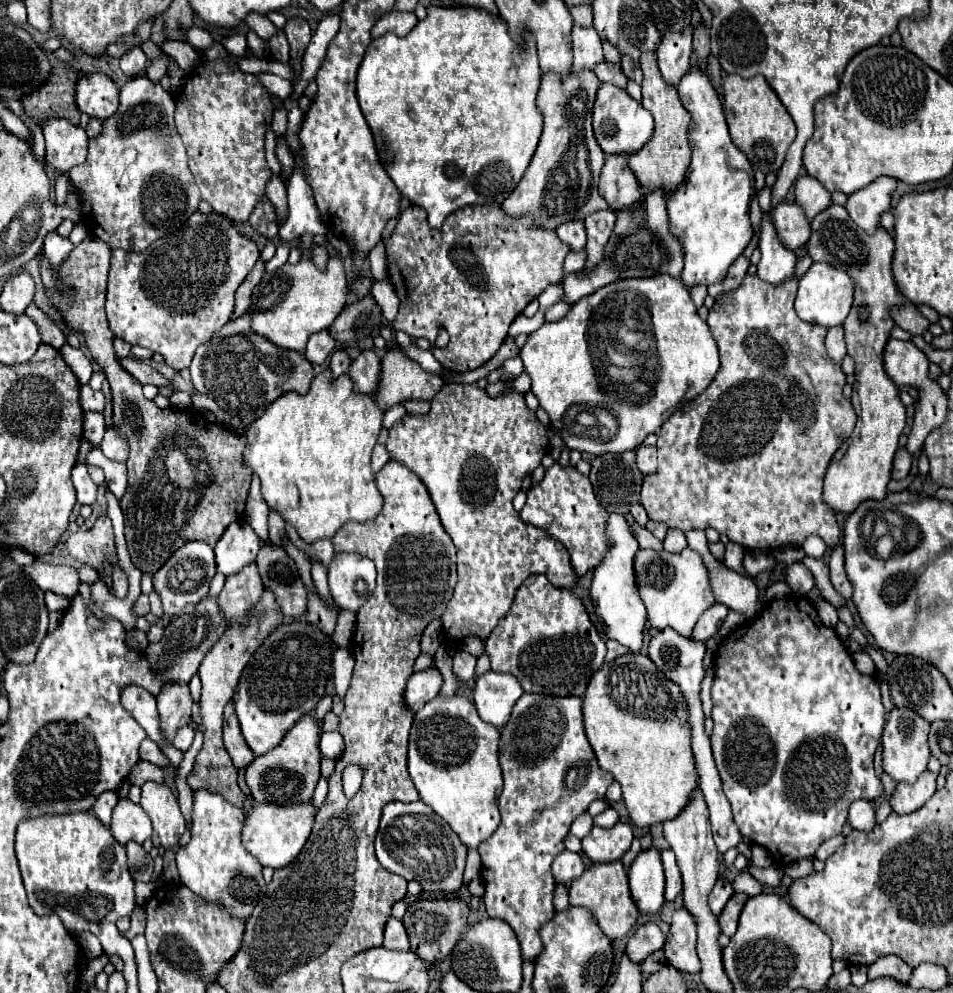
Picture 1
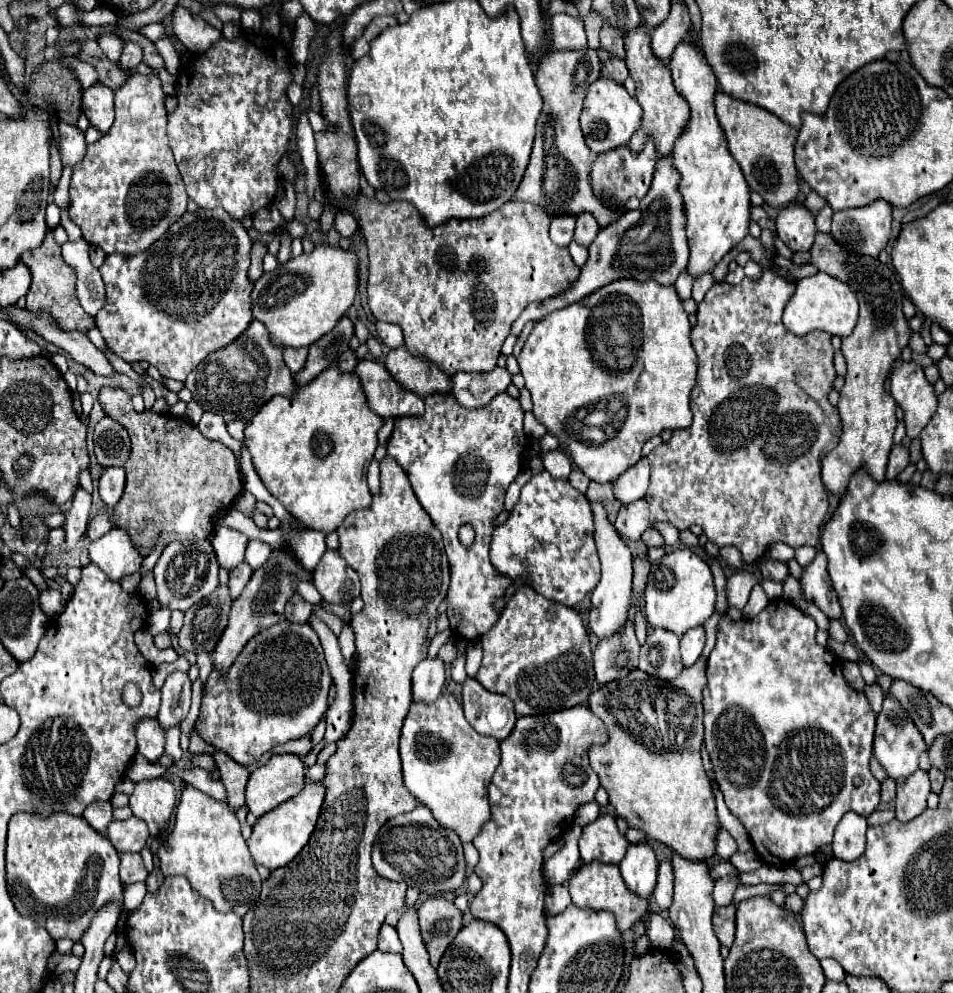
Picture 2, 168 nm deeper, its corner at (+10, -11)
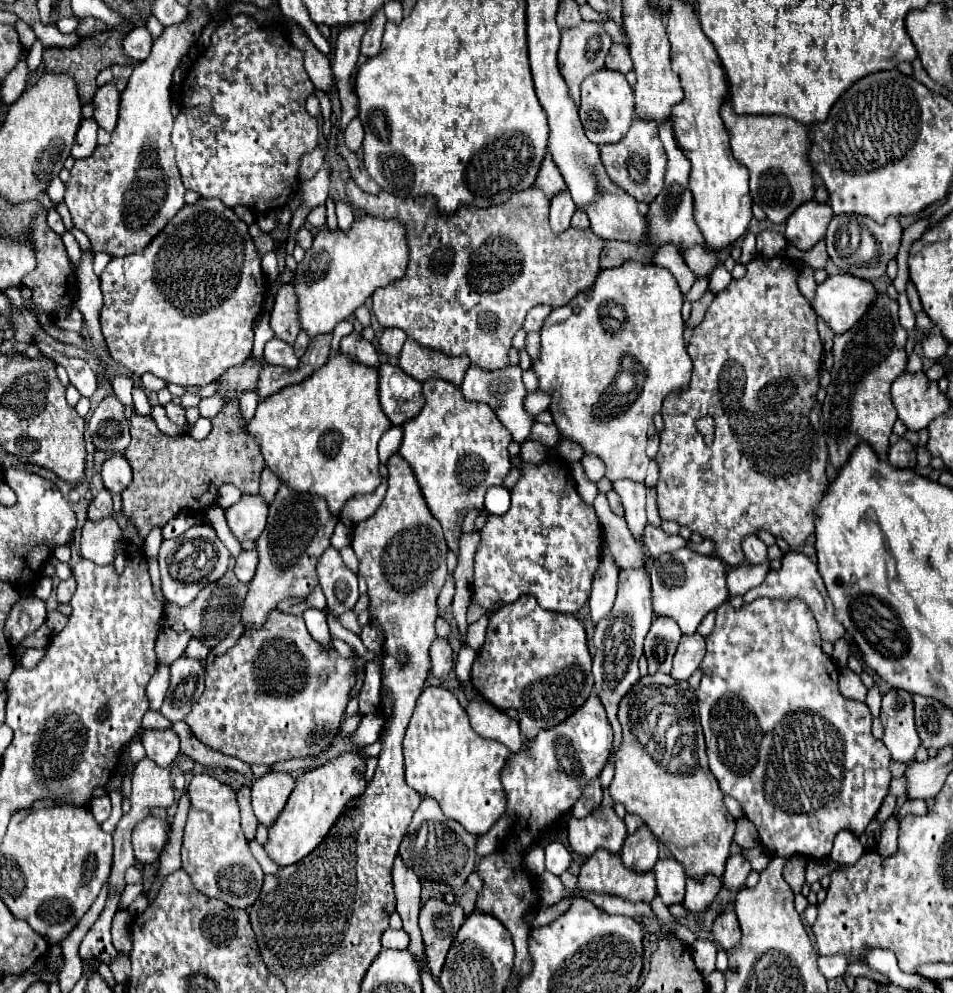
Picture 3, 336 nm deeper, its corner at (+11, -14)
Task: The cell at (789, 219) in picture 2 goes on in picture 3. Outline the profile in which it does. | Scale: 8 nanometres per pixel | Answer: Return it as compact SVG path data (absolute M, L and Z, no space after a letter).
M809 200L795 210L787 220L787 240L793 242L799 250L811 250L819 240L825 238L825 230L833 218L829 204L819 204Z

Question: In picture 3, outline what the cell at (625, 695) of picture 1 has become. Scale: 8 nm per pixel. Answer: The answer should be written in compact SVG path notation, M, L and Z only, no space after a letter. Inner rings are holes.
M665 674L643 676L635 684L635 690L631 690L631 694L619 704L619 722L623 726L623 742L613 758L615 778L609 786L611 798L621 802L629 814L639 814L643 818L651 832L671 850L673 858L685 866L689 878L699 882L705 876L723 878L735 836L735 818L727 812L719 782L709 770L693 688L689 688L687 682L675 682ZM639 726L643 726L643 742L639 742Z

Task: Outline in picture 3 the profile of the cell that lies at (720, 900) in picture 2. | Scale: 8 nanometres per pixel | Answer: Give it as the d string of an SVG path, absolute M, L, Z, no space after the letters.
M733 852L727 860L725 876L723 876L723 886L725 888L741 888L745 884L745 878L751 872L751 864L747 864L745 856L741 852Z

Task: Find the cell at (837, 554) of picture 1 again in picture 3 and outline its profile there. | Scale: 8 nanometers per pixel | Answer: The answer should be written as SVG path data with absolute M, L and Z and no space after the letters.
M787 552L787 554L783 556L783 560L781 560L781 568L779 568L779 570L769 570L767 578L763 580L763 584L751 588L751 590L743 596L743 600L749 604L749 602L753 602L753 600L757 600L757 598L761 598L761 596L781 598L781 600L783 600L783 598L791 598L791 596L801 596L801 598L811 606L811 610L813 610L813 614L815 614L815 620L817 620L817 624L819 624L819 632L821 632L821 638L823 638L823 640L827 640L827 642L837 642L839 638L845 636L845 628L843 628L841 622L837 622L837 618L835 618L833 602L831 602L831 598L829 598L827 592L825 592L823 580L821 580L821 576L819 576L819 572L817 572L817 564L811 562L811 560L809 560L805 554L801 554L801 552Z

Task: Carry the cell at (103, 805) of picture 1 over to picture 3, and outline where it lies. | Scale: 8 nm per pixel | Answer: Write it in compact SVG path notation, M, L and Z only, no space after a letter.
M109 796L93 798L93 800L89 802L89 808L91 808L91 814L95 816L95 820L97 820L99 824L103 824L103 822L109 818L109 814L111 814L111 800L109 800Z

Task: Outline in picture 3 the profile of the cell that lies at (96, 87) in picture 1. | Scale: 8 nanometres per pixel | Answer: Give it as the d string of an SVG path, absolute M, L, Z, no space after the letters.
M113 82L101 86L93 98L95 104L95 120L99 122L101 128L105 128L107 132L113 132L115 124L117 124L117 112L119 112L119 90L115 88Z

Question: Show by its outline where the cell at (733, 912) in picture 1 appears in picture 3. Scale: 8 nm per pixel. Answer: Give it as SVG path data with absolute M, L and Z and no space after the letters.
M725 912L721 914L715 924L713 924L713 940L723 948L723 950L729 950L733 946L739 944L741 940L741 928L739 928L739 920L735 916L735 912Z

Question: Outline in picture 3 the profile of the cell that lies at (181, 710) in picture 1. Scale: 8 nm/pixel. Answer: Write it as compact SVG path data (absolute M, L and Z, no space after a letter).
M185 654L175 660L171 664L171 686L161 706L161 714L171 722L183 720L195 704L197 696L201 696L203 680L205 670L199 660L189 658Z

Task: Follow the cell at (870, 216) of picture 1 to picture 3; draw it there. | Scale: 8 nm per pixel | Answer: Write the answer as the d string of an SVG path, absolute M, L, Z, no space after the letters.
M841 214L841 216L833 216L827 228L825 242L827 242L829 258L835 262L837 268L863 280L877 280L885 274L887 264L895 260L901 244L901 234L903 234L903 228L897 216L887 218L887 222L879 226L877 222L871 222L871 218L867 216Z

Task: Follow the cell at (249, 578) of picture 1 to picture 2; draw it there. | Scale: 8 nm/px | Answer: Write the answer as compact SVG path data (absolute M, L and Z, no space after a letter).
M240 563L240 567L232 569L230 571L230 581L228 581L228 589L230 589L230 597L232 599L238 599L240 593L244 591L246 583L250 581L252 577L252 569L248 563Z

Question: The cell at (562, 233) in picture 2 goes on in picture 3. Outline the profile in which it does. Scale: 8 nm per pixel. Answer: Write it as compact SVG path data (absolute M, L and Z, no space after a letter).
M561 192L561 194L555 194L551 198L551 214L549 214L549 222L551 222L551 228L555 232L563 232L571 226L571 216L575 212L575 202L571 200L571 194L569 192Z

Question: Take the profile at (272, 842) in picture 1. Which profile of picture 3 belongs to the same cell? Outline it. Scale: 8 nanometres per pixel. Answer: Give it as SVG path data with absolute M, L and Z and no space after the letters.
M359 748L343 752L335 760L301 774L295 782L295 788L283 814L269 830L265 850L271 856L271 860L275 860L279 866L289 866L311 854L325 840L331 826L347 810L355 808L357 798L365 792L367 786L363 774L365 774L365 758L361 756Z

